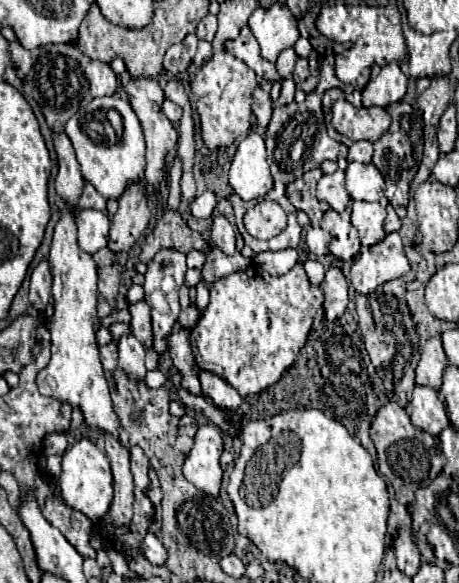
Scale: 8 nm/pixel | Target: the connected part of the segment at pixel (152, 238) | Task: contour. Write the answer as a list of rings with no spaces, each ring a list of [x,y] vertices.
[[[166,209],[156,227],[152,229],[152,233],[146,235],[146,241],[140,251],[140,261],[148,263],[160,247],[176,247],[182,249],[184,253],[188,253],[190,249],[198,249],[204,253],[200,233],[192,231],[186,225],[186,221],[182,221],[180,213],[174,209]]]

